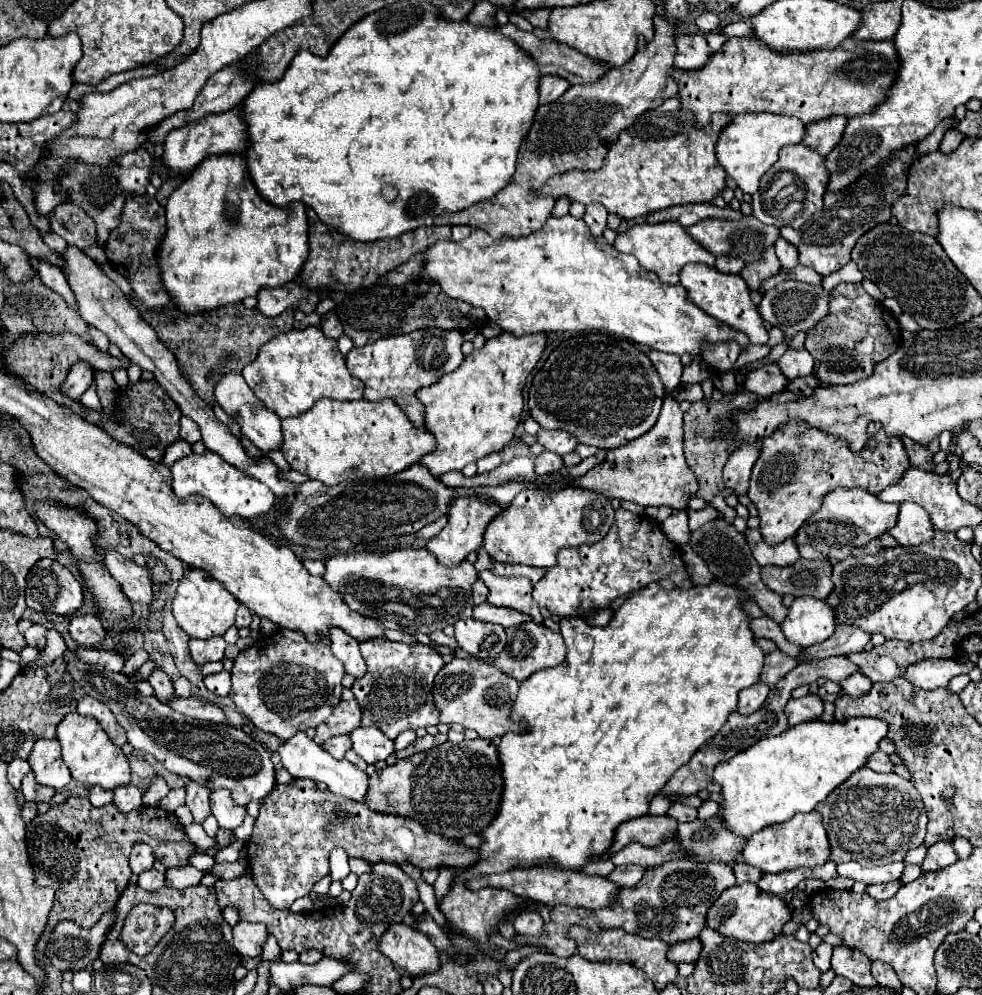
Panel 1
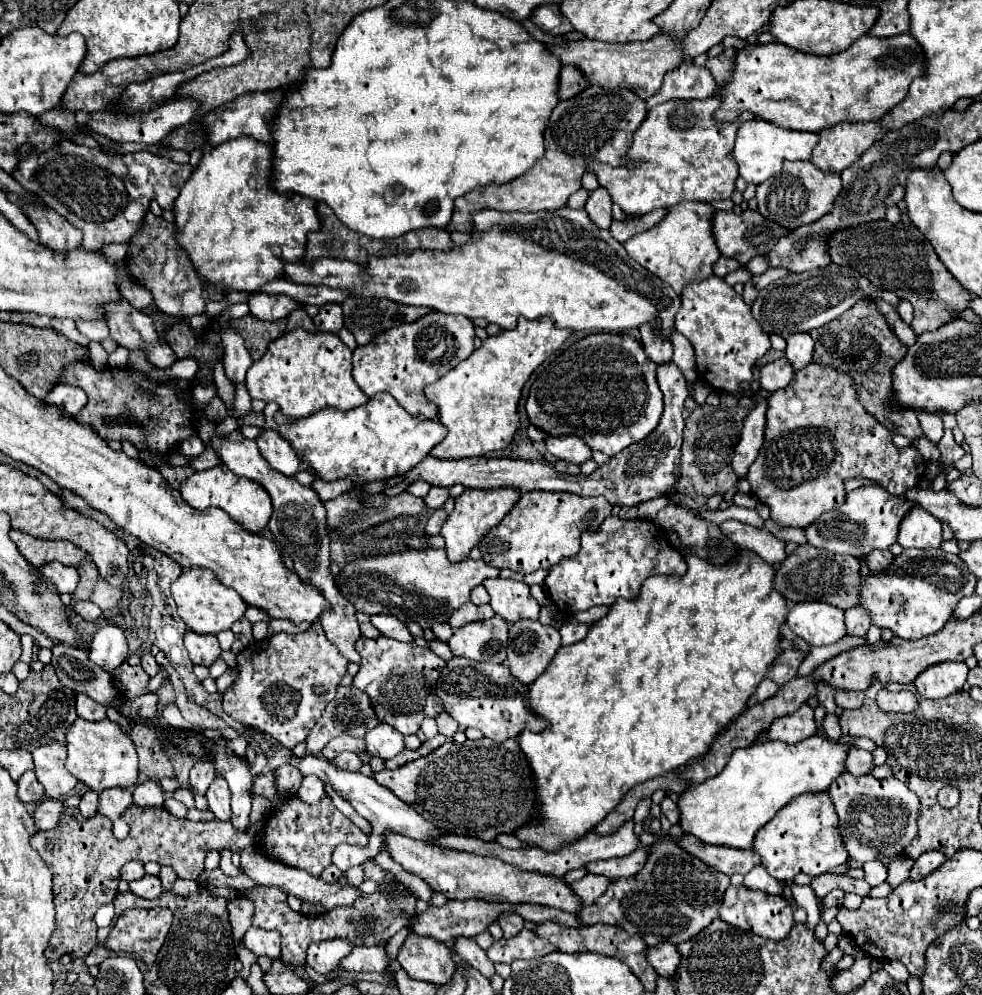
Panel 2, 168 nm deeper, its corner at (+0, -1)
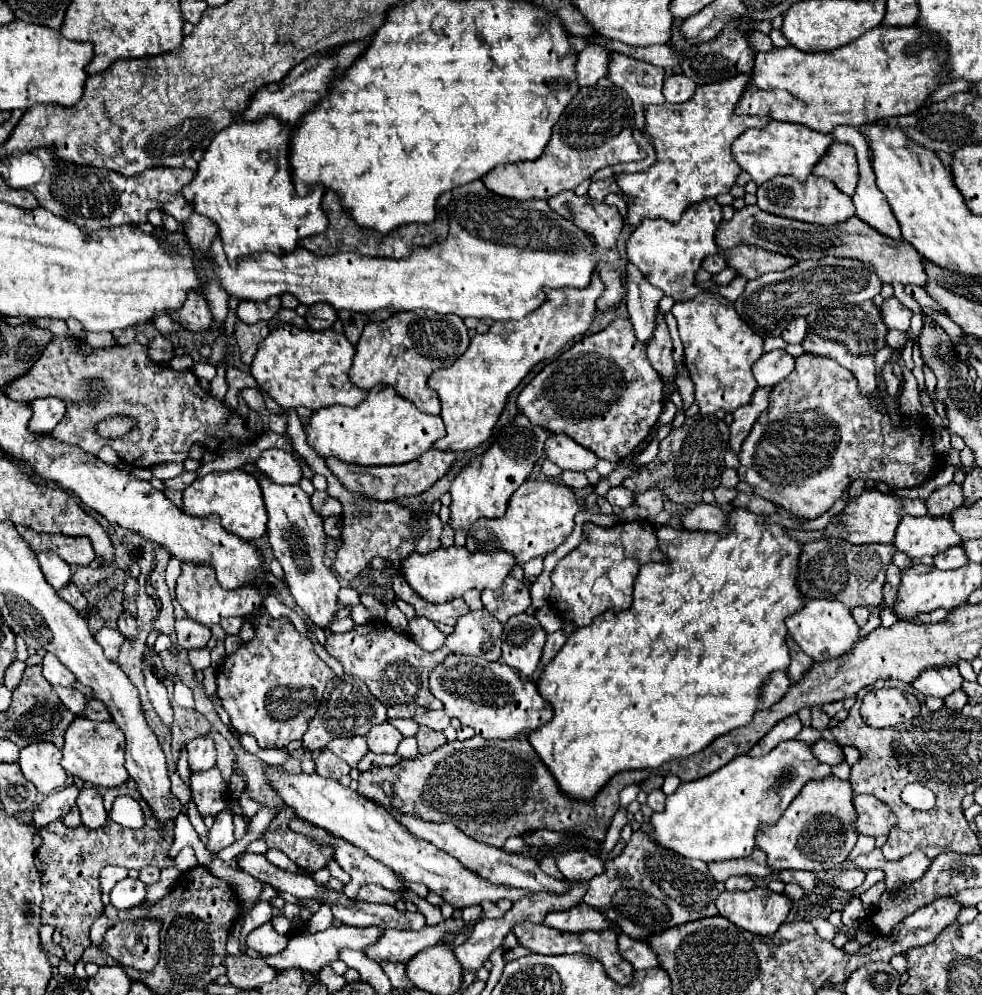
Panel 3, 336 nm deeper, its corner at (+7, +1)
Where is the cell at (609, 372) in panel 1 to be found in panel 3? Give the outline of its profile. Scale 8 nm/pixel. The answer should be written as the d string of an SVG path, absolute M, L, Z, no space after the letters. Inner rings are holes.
M617 319L607 329L583 337L545 365L519 393L517 407L533 425L541 425L551 433L565 433L585 449L591 449L599 459L617 463L625 459L655 427L663 411L663 381L651 367L645 345L635 339L631 321Z

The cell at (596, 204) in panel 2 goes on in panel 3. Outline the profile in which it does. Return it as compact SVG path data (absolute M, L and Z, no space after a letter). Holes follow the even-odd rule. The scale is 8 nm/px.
M609 177L609 179L603 179L603 181L593 181L587 195L595 201L603 201L609 193L617 193L617 191L619 191L619 187L617 187L615 179Z

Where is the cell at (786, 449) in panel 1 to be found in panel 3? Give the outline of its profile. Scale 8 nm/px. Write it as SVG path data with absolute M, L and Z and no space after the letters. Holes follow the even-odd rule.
M803 353L795 359L793 373L771 391L769 407L753 425L739 453L739 479L749 483L753 493L783 507L795 517L815 519L827 513L841 497L849 479L885 481L895 489L917 487L923 479L931 479L937 469L937 455L931 443L931 427L923 419L905 419L901 429L895 429L891 419L871 409L869 399L857 389L857 381L829 357Z

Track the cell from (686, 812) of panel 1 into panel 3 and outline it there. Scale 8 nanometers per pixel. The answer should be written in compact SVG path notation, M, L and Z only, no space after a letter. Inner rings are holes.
M661 789L659 791L651 791L649 797L647 797L647 805L653 811L663 811L665 809L665 793Z

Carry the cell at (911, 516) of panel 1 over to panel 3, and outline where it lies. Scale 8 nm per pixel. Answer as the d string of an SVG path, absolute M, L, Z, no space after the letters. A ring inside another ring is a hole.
M903 517L897 533L895 547L907 553L911 559L921 559L925 555L937 555L951 545L961 543L961 537L953 531L949 517Z

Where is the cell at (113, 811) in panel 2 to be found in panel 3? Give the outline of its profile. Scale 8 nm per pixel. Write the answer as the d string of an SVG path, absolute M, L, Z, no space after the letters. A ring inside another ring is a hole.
M87 787L79 793L77 805L81 809L81 819L83 825L89 829L99 829L107 823L107 813L103 809L103 799L101 793L95 787Z

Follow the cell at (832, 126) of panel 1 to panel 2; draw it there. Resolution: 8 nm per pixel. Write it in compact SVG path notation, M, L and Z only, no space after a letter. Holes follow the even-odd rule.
M878 122L840 123L818 135L820 141L814 147L812 163L826 173L842 173L884 135L884 127Z

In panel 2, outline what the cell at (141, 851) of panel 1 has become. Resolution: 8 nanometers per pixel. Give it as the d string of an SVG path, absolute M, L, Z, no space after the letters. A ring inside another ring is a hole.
M130 861L126 863L122 869L120 869L120 879L122 881L134 881L134 879L140 879L144 877L144 865L140 861Z

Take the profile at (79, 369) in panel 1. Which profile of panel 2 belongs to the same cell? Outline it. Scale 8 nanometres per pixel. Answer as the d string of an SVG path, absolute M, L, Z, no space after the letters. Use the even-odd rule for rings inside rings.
M56 385L44 399L46 403L58 405L66 415L74 417L84 405L86 405L86 395L80 391L80 387L72 385Z

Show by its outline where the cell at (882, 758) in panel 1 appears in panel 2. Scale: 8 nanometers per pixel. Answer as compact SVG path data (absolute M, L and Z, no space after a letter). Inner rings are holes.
M848 749L848 757L846 757L846 771L852 775L866 775L868 771L872 771L872 753L866 749Z

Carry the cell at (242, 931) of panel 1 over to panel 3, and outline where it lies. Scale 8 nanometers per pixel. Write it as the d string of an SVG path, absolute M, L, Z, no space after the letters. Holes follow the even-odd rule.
M263 923L261 927L253 929L247 937L247 947L259 951L263 957L269 955L277 955L285 949L289 937L287 935L279 935L271 923Z

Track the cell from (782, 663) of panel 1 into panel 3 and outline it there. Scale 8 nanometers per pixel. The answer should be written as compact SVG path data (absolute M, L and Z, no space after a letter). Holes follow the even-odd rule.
M787 637L787 647L791 653L791 665L785 669L785 673L789 675L789 679L793 683L797 683L801 679L801 675L813 665L813 659L805 651L801 651L801 647L791 637Z

